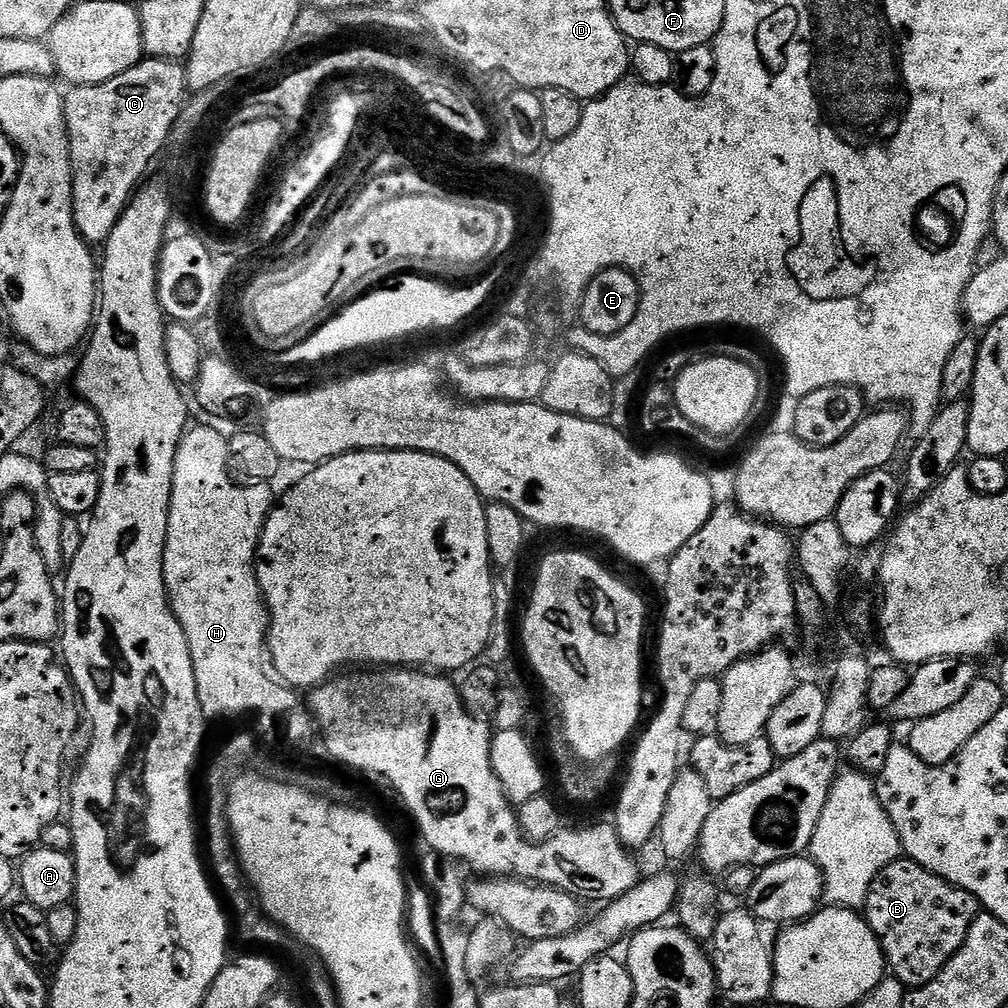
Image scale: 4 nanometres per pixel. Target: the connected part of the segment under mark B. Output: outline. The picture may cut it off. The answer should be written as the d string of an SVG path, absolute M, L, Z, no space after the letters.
M907 858L890 862L890 866L886 866L886 870L882 870L878 878L874 878L862 909L864 919L880 940L887 971L896 975L893 976L895 983L904 985L908 990L921 988L938 978L950 958L958 954L962 942L966 942L966 934L970 934L970 926L981 912L980 903L974 898L974 894L946 882Z

